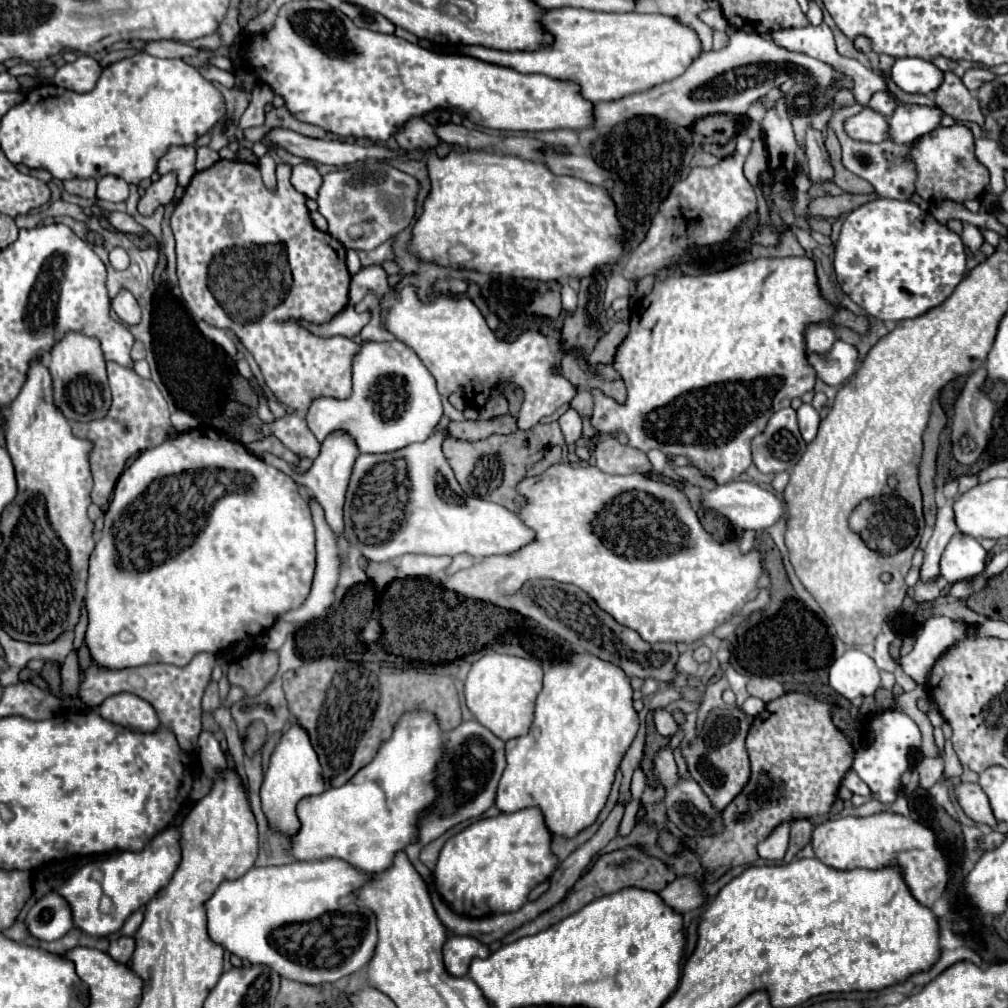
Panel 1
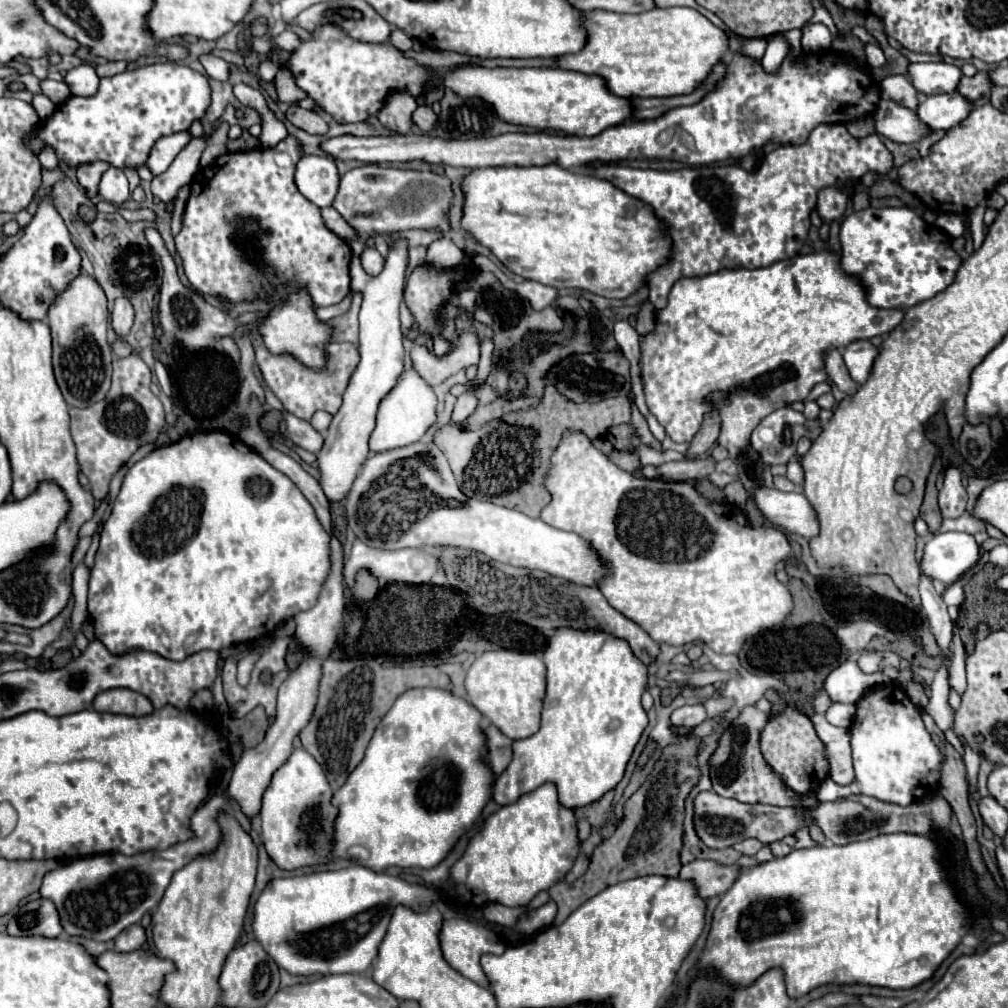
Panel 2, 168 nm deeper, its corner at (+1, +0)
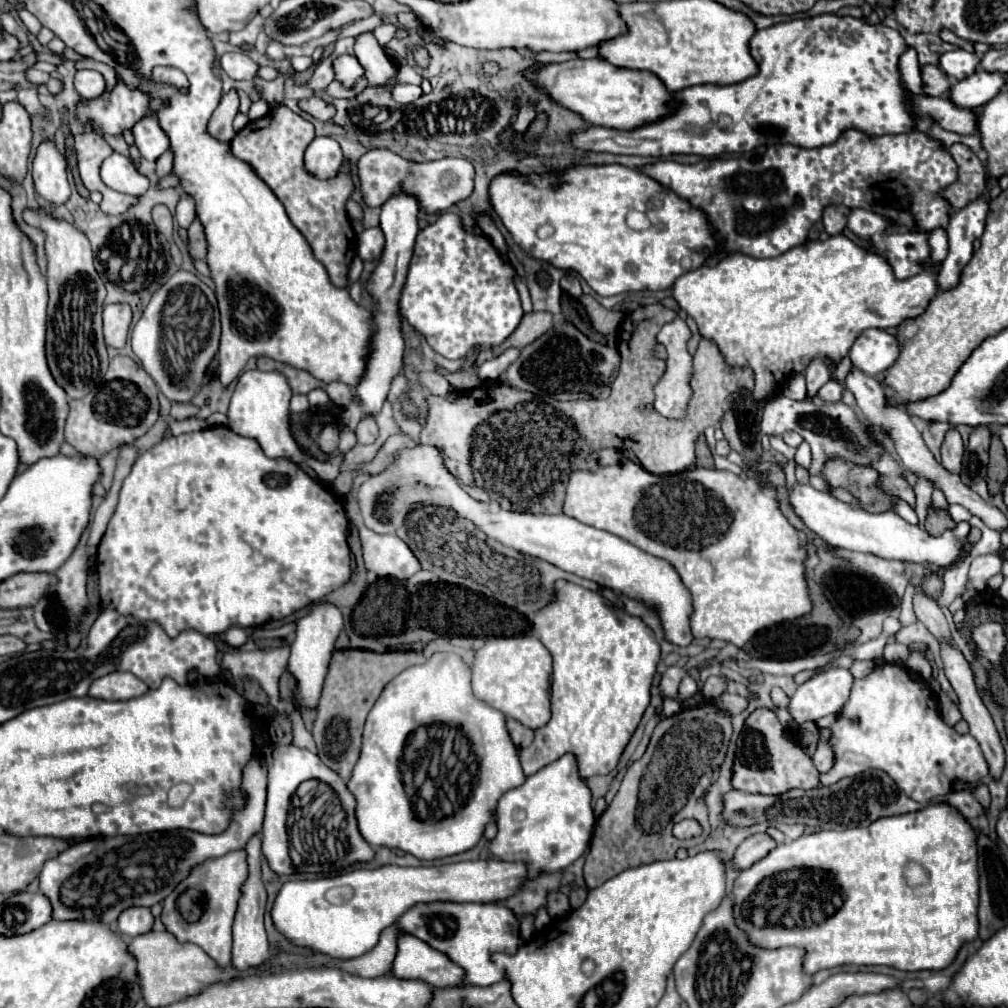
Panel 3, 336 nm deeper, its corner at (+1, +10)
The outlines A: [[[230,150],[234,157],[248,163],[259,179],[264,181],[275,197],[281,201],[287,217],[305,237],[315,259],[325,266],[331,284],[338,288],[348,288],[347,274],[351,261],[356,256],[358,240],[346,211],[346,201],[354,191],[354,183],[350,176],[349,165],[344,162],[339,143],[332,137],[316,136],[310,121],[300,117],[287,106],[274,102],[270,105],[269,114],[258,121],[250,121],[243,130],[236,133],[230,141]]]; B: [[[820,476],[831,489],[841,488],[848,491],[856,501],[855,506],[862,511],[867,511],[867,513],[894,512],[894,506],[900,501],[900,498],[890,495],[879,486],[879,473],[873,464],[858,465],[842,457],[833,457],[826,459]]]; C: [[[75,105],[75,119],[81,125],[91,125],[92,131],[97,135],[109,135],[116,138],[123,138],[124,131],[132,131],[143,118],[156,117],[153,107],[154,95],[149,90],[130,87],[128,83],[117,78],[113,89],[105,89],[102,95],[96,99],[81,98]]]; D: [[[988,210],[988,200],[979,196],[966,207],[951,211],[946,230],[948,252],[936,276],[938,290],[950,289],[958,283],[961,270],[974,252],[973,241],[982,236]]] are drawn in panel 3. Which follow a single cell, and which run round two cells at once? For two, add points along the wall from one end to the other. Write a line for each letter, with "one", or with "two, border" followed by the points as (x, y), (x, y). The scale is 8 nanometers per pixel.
A: two, border (316, 136), (303, 151), (303, 165), (310, 174), (323, 180), (332, 178), (344, 162)
B: one
C: one
D: one

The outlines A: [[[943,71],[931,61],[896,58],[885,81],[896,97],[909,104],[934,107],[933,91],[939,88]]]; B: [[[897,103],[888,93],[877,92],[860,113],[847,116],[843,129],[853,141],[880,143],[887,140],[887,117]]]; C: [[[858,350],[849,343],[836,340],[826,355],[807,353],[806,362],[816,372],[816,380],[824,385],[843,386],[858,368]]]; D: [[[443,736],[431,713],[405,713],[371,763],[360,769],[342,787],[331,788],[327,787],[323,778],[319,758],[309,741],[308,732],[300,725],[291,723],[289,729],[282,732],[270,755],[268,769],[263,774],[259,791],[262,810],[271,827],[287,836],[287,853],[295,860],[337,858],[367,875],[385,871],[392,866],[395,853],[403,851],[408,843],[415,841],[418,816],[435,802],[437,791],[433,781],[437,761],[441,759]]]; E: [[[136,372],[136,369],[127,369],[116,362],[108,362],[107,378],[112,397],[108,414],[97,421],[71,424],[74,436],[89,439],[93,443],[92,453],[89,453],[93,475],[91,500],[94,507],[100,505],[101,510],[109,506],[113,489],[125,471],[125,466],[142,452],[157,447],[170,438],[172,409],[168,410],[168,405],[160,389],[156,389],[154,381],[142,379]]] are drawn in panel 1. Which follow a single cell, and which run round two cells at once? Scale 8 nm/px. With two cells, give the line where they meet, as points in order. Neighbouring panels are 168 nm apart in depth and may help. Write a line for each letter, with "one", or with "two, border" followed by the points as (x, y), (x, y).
A: two, border (888, 76), (903, 92), (931, 95)
B: two, border (864, 107), (882, 114), (886, 118)
C: one
D: two, border (326, 786), (323, 791), (304, 796), (296, 804), (295, 815), (299, 826), (287, 836)
E: one

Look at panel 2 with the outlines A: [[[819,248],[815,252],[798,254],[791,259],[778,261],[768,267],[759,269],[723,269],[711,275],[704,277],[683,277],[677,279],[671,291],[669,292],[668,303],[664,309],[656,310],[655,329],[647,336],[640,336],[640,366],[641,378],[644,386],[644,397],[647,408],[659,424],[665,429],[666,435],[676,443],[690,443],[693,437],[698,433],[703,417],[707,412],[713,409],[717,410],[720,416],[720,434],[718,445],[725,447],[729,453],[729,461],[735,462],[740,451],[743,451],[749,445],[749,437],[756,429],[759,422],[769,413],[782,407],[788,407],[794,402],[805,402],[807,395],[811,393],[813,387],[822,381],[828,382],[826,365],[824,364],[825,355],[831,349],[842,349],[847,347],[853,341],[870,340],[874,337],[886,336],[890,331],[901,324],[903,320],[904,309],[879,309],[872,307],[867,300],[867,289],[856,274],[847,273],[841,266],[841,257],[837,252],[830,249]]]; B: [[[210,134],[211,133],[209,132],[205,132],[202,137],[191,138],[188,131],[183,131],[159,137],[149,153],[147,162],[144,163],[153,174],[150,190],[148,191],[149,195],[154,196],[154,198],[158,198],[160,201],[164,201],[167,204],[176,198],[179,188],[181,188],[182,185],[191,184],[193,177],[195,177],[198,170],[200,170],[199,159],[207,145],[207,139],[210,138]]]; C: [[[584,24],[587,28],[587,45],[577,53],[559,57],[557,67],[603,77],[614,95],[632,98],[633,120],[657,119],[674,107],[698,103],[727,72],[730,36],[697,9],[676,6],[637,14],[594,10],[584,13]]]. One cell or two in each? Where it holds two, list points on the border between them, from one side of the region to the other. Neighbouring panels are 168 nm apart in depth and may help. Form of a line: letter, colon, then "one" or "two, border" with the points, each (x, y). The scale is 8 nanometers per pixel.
A: one
B: two, border (192, 138), (174, 157), (165, 170), (153, 176)
C: two, border (726, 61), (720, 61), (696, 88), (686, 94), (632, 98)

